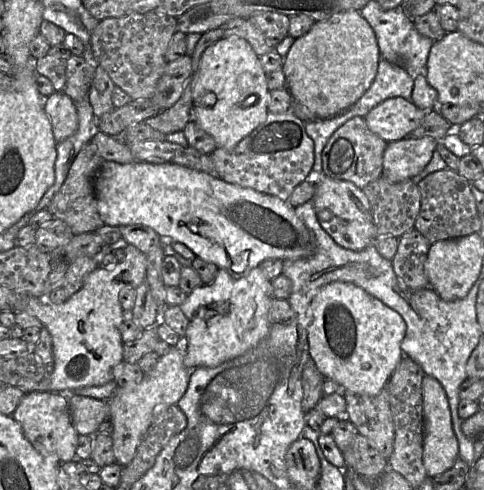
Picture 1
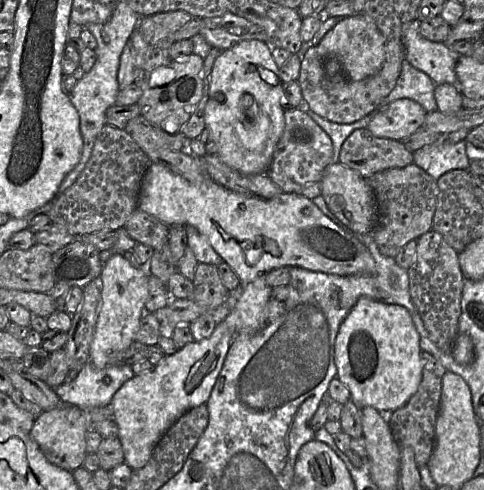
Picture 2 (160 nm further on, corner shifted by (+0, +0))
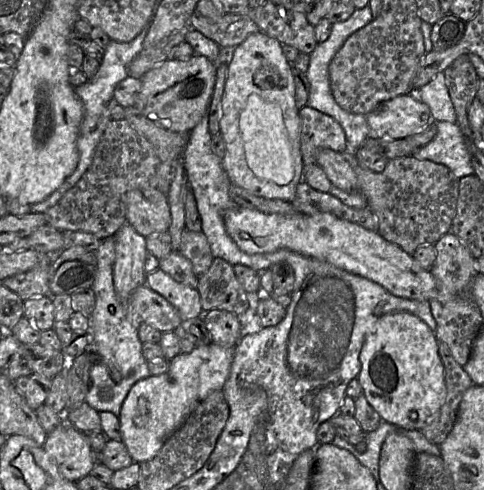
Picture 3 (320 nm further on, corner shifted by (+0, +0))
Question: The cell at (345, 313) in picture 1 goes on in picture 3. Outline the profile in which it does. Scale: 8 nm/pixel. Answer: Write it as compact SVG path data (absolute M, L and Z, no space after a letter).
M408 312L383 315L366 337L360 352L361 370L357 377L363 396L382 421L403 430L421 430L440 411L446 398L444 367L435 332Z

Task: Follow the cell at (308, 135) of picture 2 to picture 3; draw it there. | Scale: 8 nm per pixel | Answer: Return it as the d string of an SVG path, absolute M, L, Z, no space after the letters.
M309 106L299 109L299 116L304 167L316 164L317 153L322 148L345 152L345 132L334 118Z

